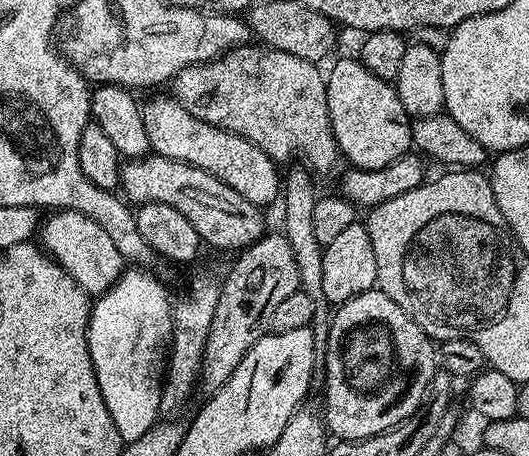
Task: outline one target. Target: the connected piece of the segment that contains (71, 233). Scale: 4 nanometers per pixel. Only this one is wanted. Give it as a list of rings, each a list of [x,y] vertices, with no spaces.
[[[72,209],[58,210],[48,217],[51,218],[48,221],[46,218],[41,225],[41,245],[47,256],[52,257],[89,295],[109,291],[123,273],[125,262],[108,233],[99,224],[93,223],[93,219]]]

